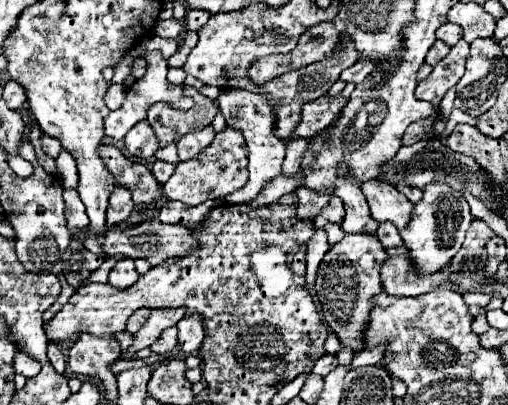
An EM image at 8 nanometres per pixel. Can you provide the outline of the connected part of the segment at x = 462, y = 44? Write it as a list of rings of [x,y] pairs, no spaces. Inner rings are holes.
[[[460,40],[456,46],[452,46],[450,54],[434,66],[430,76],[416,86],[416,98],[430,102],[436,112],[440,110],[440,100],[444,94],[462,78],[464,74],[464,62],[468,58],[468,42]]]

